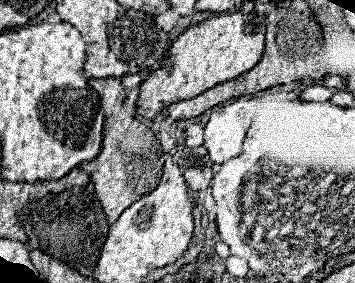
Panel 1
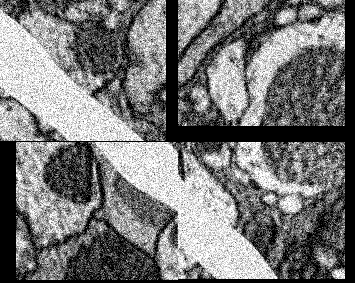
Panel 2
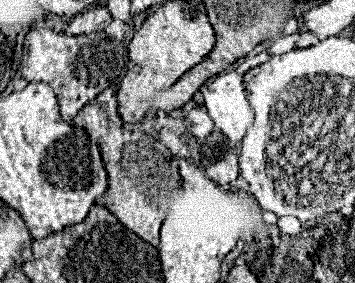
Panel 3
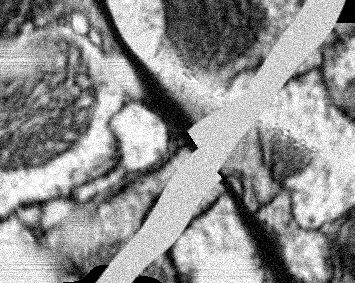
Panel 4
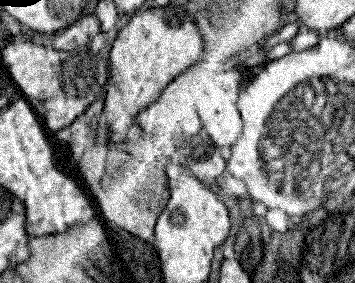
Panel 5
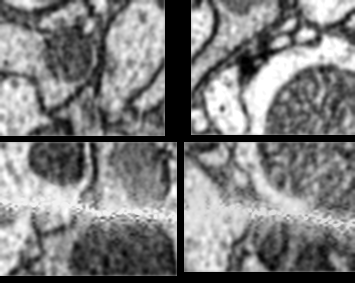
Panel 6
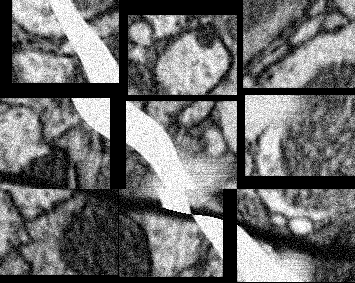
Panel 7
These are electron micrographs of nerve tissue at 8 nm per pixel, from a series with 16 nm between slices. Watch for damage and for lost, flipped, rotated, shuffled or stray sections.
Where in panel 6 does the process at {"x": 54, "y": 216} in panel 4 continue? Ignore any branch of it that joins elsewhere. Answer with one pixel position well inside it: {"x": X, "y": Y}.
{"x": 282, "y": 42}

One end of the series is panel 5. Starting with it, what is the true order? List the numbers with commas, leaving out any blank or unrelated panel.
5, 6, 2, 1, 7, 3, 4

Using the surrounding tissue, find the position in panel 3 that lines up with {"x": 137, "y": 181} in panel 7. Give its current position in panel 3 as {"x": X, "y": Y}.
{"x": 144, "y": 151}

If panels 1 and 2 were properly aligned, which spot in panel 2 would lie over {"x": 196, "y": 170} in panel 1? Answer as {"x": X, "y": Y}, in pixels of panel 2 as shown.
{"x": 213, "y": 153}

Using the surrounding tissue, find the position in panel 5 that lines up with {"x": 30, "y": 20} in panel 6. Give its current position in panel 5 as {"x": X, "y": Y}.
{"x": 47, "y": 40}

